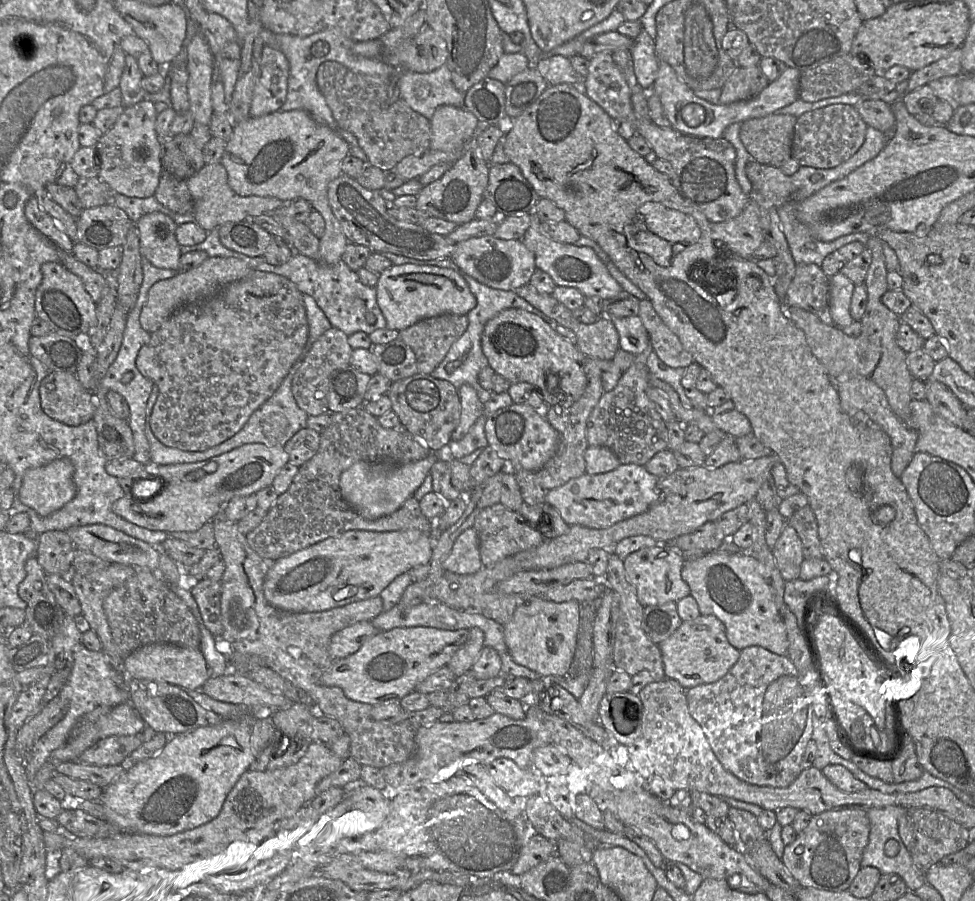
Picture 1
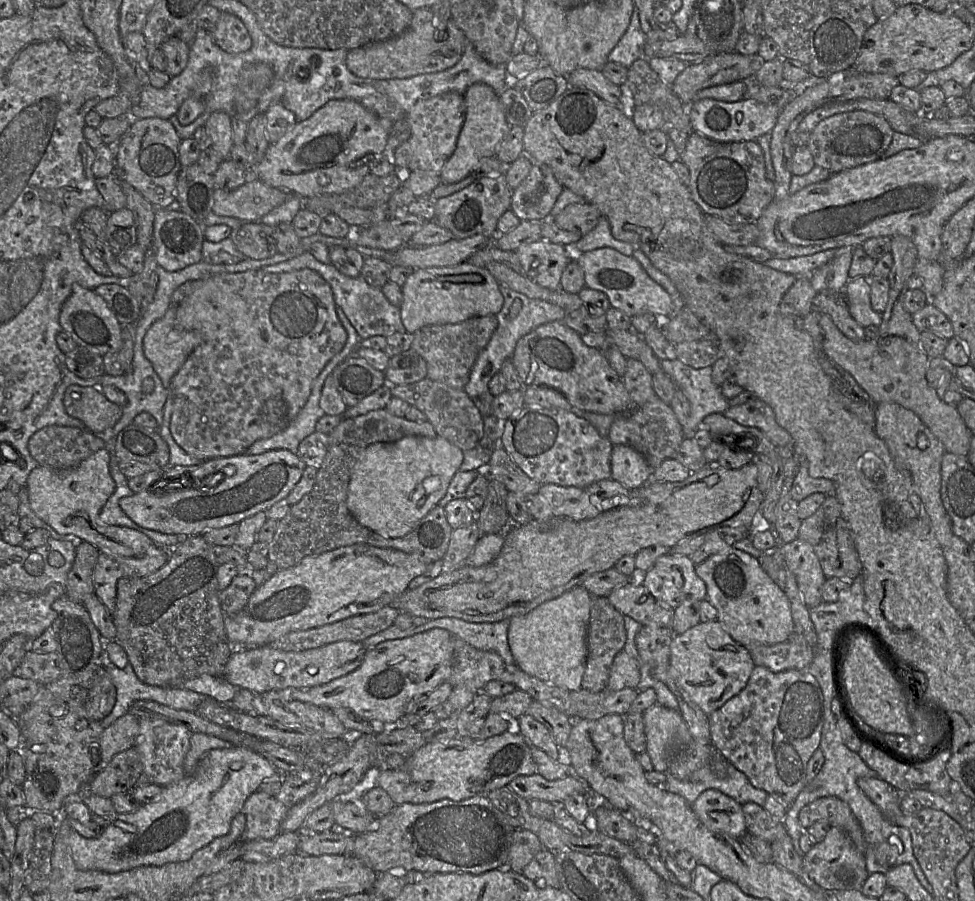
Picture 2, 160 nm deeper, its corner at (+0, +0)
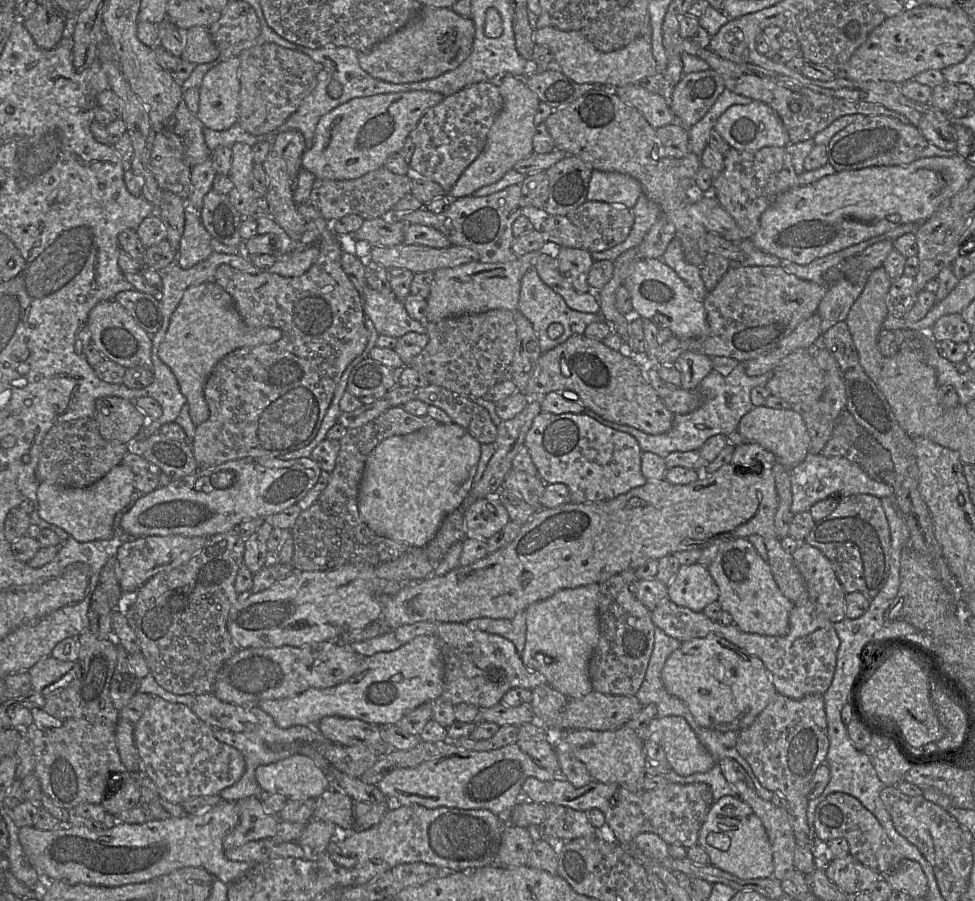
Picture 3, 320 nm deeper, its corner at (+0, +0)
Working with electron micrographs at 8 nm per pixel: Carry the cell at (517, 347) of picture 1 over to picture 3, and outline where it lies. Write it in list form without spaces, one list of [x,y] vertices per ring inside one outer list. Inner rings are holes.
[[[585,335],[571,336],[564,343],[542,353],[538,359],[524,393],[531,399],[539,399],[551,392],[560,392],[566,397],[570,395],[609,422],[651,435],[668,432],[675,416],[656,394],[642,367],[633,358]]]

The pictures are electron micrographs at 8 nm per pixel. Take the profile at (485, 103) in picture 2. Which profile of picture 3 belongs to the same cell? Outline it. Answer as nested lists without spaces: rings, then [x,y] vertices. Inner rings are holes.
[[[505,75],[495,83],[503,97],[503,108],[491,126],[484,149],[480,155],[465,169],[452,189],[446,194],[449,198],[472,196],[484,186],[499,181],[515,164],[531,156],[533,137],[536,131],[535,115],[540,105],[537,95],[532,92],[523,77]]]

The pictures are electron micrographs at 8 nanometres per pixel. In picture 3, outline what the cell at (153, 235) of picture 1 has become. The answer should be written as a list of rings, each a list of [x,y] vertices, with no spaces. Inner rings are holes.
[[[187,208],[183,235],[177,247],[175,264],[189,269],[205,260],[213,252],[212,237],[205,229],[196,210]]]

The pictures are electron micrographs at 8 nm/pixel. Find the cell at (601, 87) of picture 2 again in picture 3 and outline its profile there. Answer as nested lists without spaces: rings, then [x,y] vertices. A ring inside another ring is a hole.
[[[635,84],[616,87],[612,93],[636,108],[655,129],[675,123],[675,114],[668,98],[663,95],[649,92]]]

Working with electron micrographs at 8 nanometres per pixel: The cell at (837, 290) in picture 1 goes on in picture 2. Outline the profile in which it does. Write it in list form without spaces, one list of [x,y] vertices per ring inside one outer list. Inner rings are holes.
[[[860,277],[848,281],[843,293],[850,315],[864,328],[882,322],[882,314],[871,306],[870,294],[870,279]]]

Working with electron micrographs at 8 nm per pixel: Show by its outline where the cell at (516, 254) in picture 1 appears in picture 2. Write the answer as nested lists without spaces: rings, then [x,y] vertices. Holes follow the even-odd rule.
[[[540,239],[520,246],[515,254],[523,275],[544,288],[561,290],[562,273],[575,252],[569,247]]]

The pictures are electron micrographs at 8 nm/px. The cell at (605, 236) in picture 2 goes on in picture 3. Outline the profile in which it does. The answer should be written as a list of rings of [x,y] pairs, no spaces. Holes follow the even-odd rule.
[[[642,195],[637,204],[632,208],[634,213],[634,224],[626,240],[615,247],[601,251],[592,252],[594,261],[610,260],[615,261],[622,253],[638,246],[661,216],[661,208],[657,203]]]

